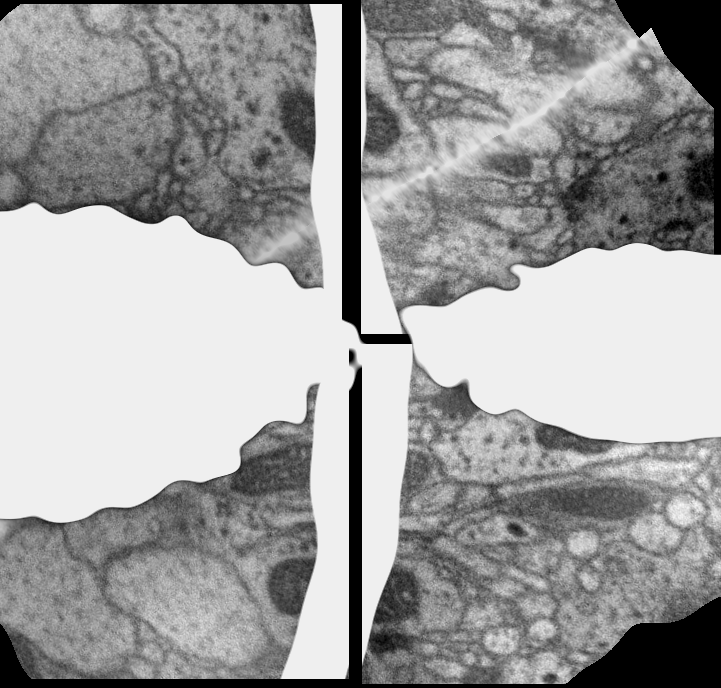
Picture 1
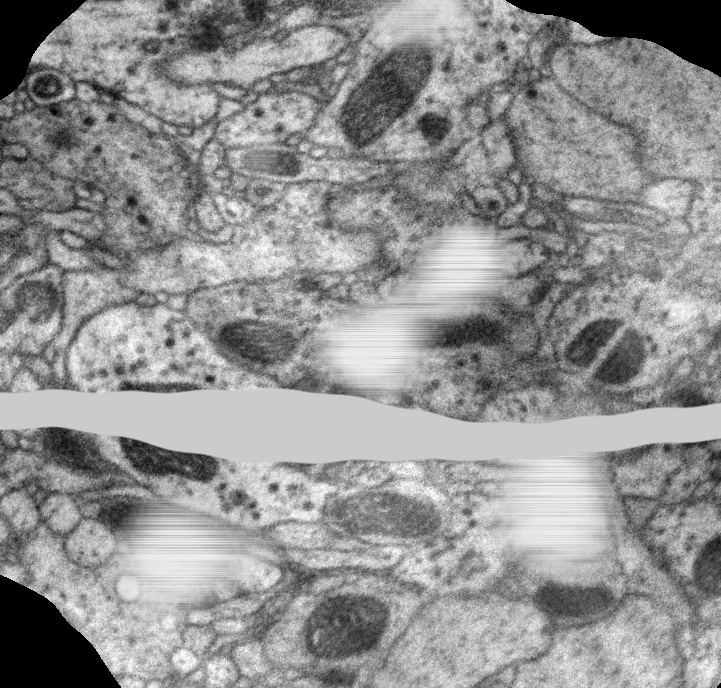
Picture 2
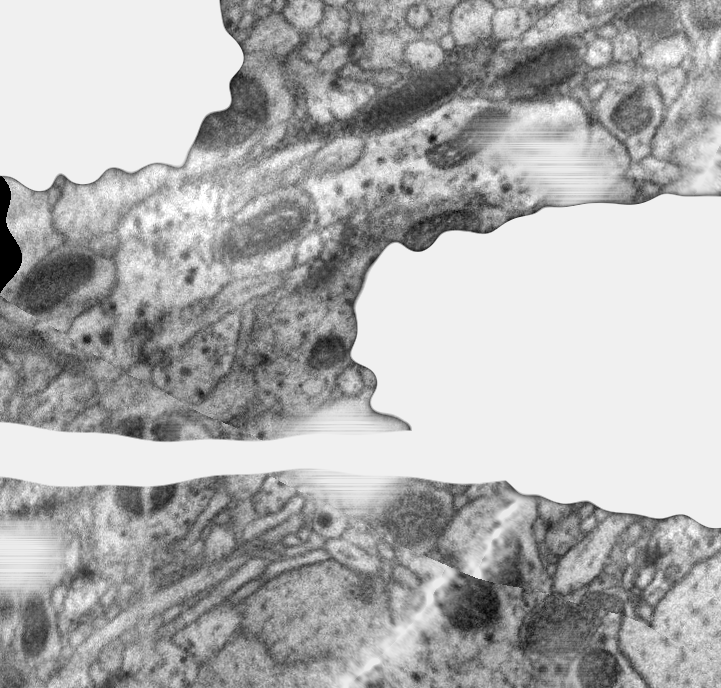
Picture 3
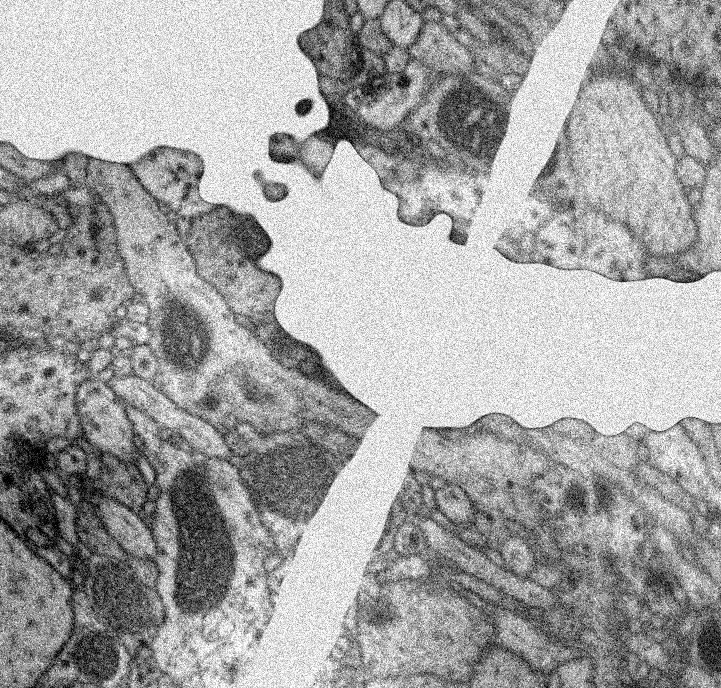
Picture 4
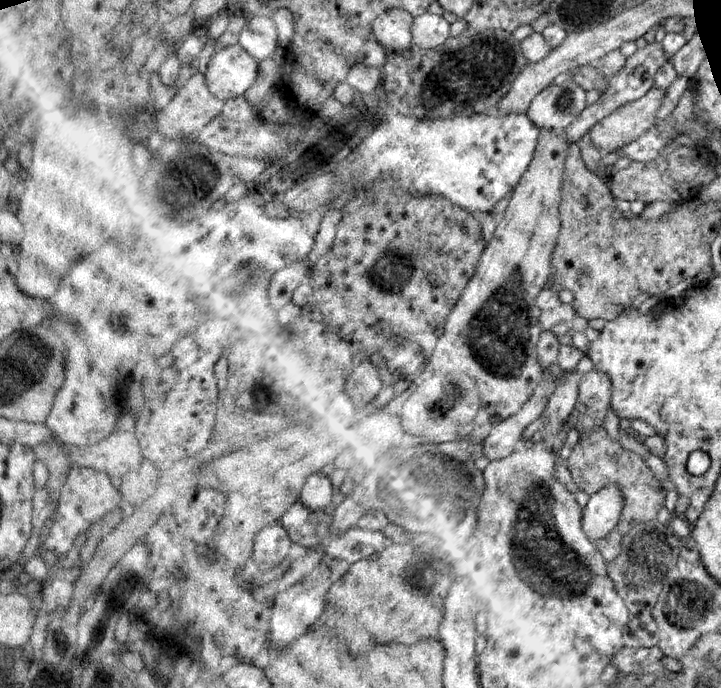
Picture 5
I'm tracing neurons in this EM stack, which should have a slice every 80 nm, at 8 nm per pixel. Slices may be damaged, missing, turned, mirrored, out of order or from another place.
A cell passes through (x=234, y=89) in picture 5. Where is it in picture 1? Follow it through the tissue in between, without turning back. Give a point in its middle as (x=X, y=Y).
(x=502, y=639)

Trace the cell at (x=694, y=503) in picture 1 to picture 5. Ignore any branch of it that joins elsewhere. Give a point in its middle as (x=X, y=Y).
(x=428, y=30)

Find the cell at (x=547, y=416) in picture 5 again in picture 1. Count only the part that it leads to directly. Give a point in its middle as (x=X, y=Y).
(x=288, y=124)

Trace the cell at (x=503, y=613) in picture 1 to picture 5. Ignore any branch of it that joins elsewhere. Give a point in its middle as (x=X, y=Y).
(x=193, y=107)

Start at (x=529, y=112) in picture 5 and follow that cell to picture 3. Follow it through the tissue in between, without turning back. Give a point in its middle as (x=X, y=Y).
(x=632, y=112)

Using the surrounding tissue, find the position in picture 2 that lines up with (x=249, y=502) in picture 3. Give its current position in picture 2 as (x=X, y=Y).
(x=542, y=266)

